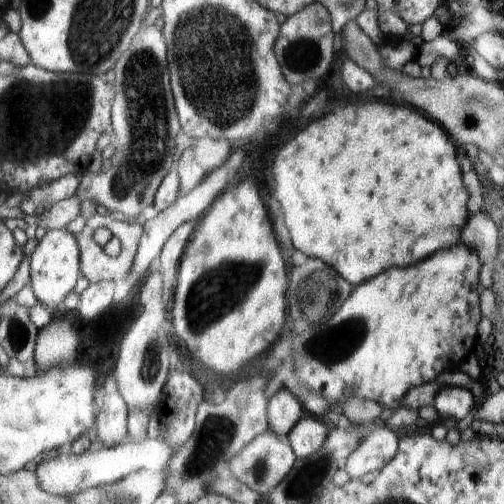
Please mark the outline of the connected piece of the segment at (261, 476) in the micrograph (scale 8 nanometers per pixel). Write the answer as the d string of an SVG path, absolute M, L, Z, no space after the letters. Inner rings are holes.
M267 430L231 461L231 470L238 480L264 498L290 473L297 460L289 442Z

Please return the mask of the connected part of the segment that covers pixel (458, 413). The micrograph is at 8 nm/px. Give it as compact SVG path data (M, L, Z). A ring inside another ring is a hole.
M442 388L436 395L433 406L441 418L465 420L475 406L475 397L466 388Z

